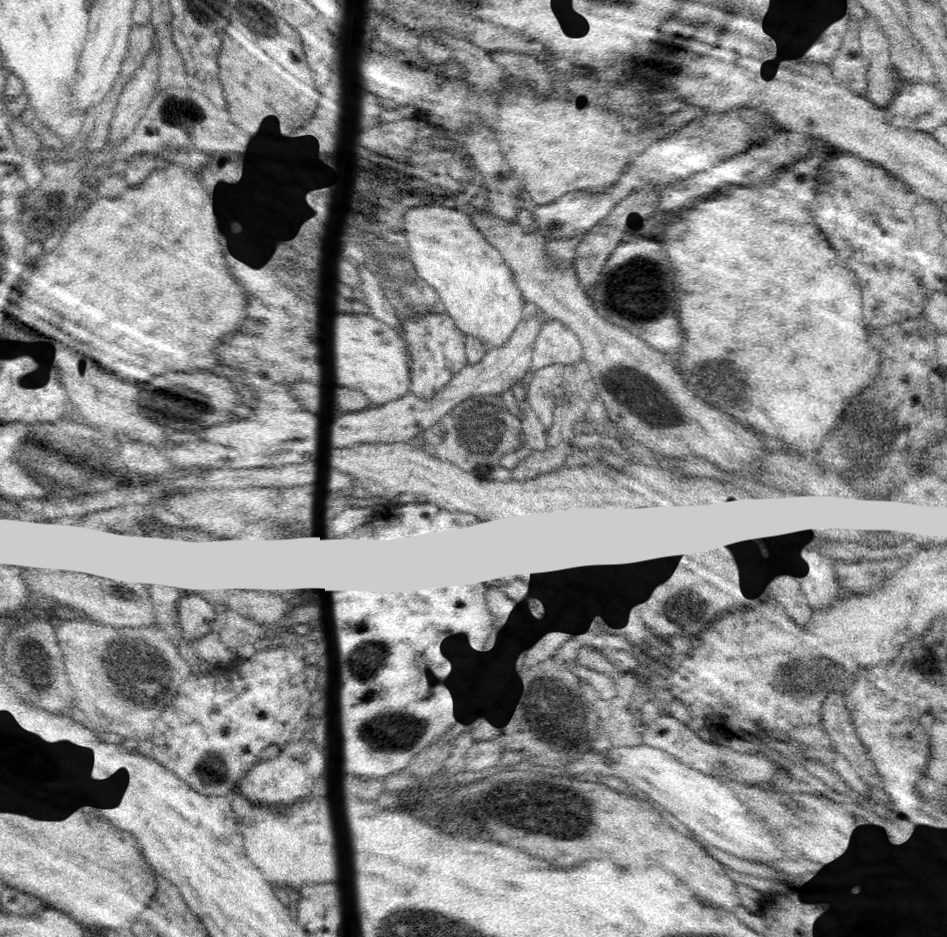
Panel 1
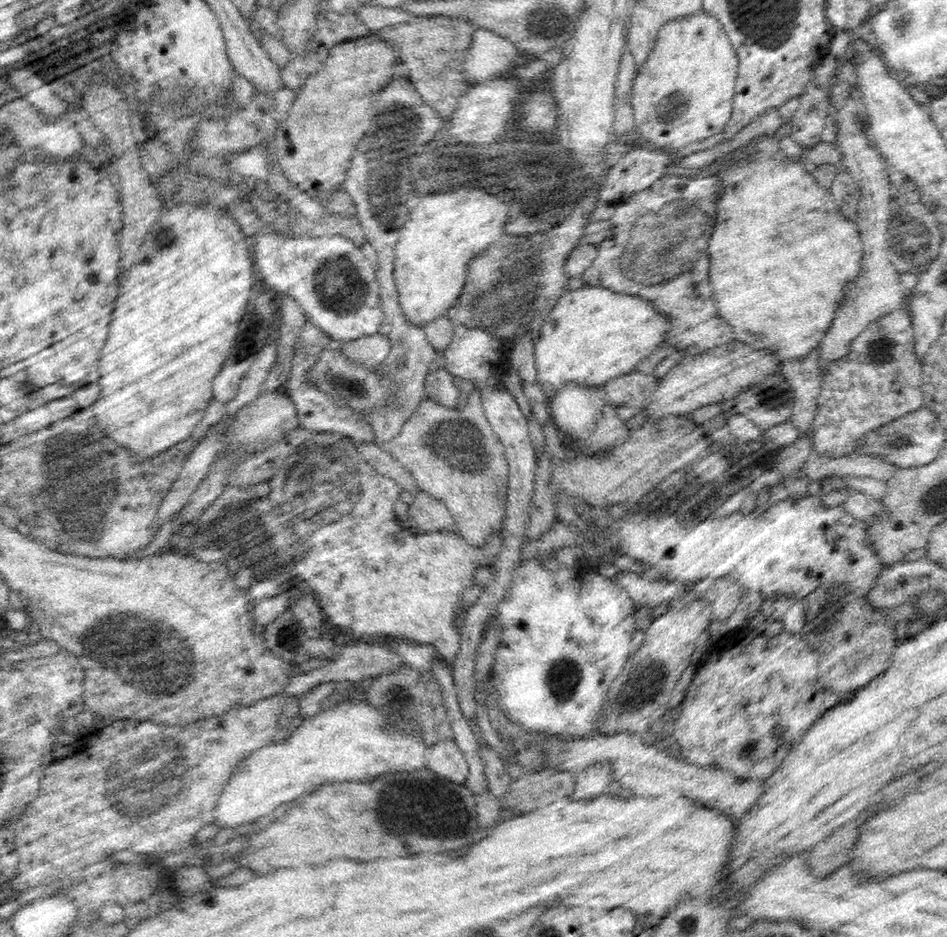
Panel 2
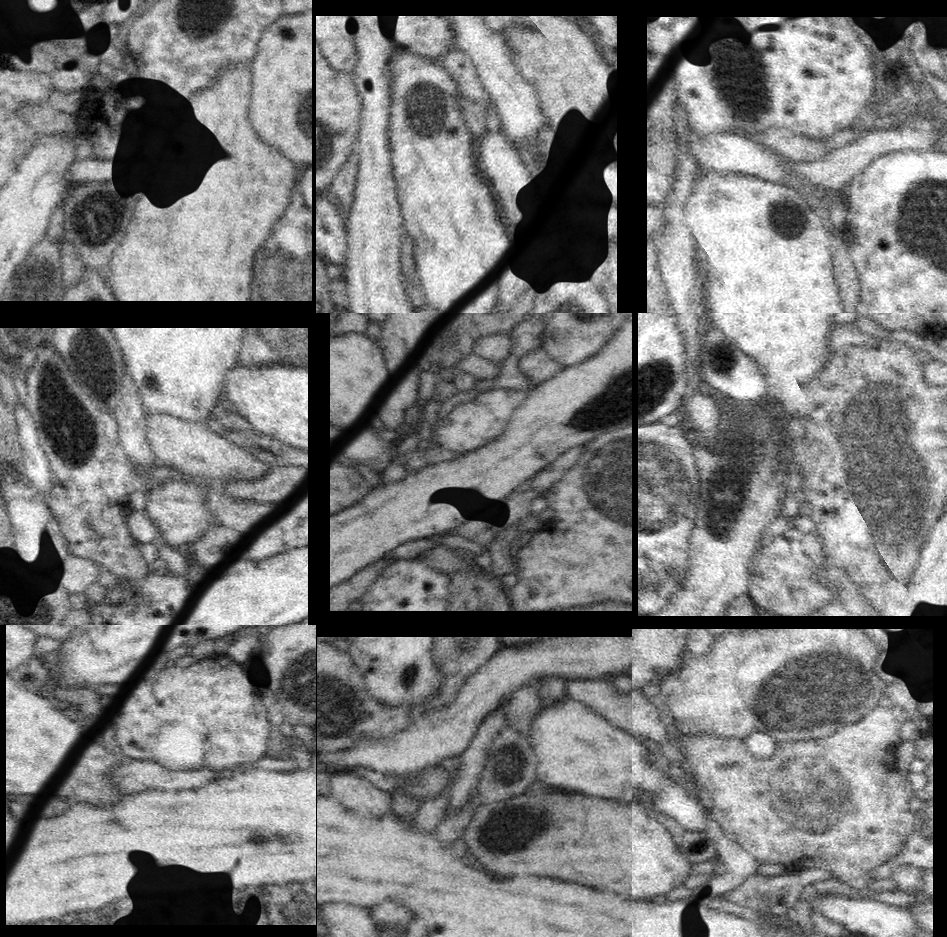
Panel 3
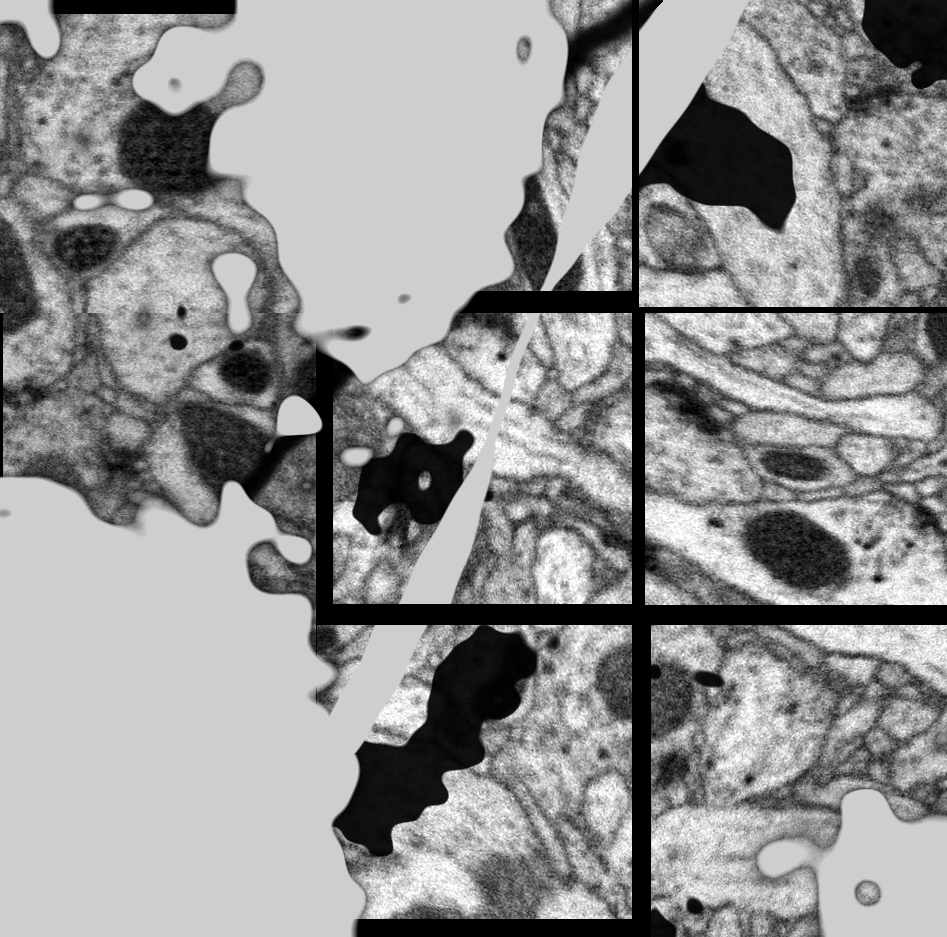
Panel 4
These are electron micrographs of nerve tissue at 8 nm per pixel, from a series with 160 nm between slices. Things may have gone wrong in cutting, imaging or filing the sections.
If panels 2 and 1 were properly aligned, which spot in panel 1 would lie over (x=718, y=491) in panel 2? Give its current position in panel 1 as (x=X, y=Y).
(x=273, y=483)

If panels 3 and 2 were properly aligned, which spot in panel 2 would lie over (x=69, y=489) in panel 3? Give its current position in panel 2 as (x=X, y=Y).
(x=882, y=392)

